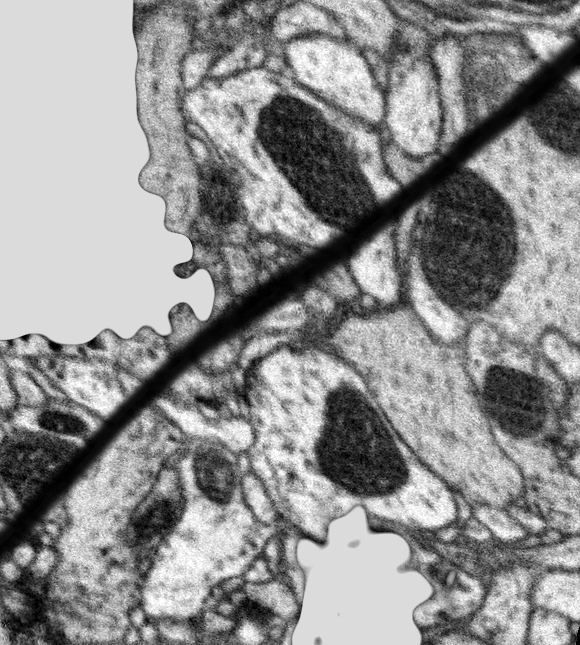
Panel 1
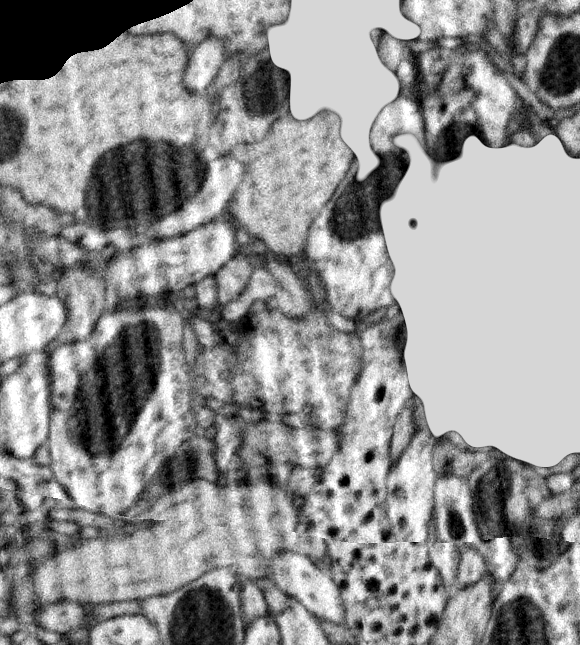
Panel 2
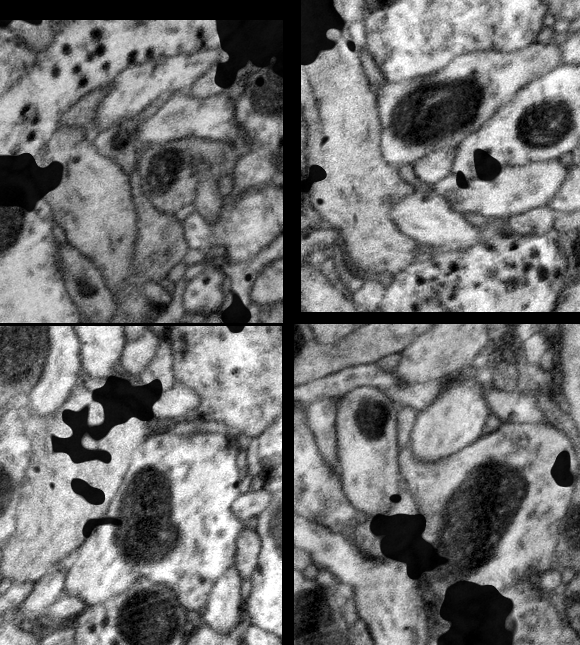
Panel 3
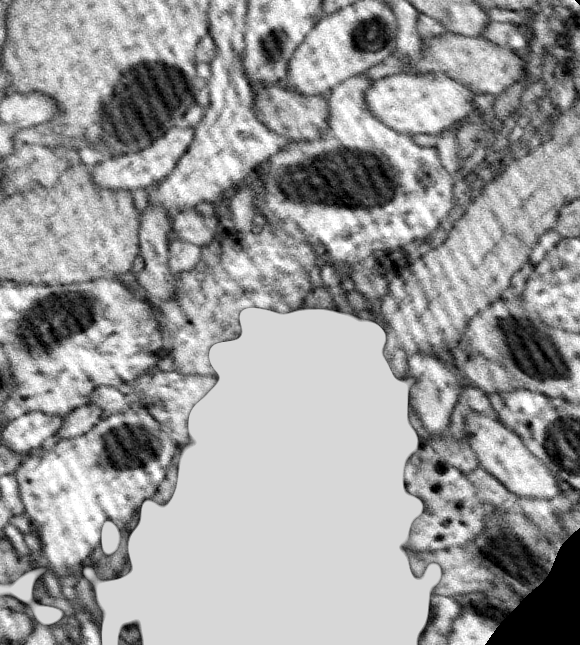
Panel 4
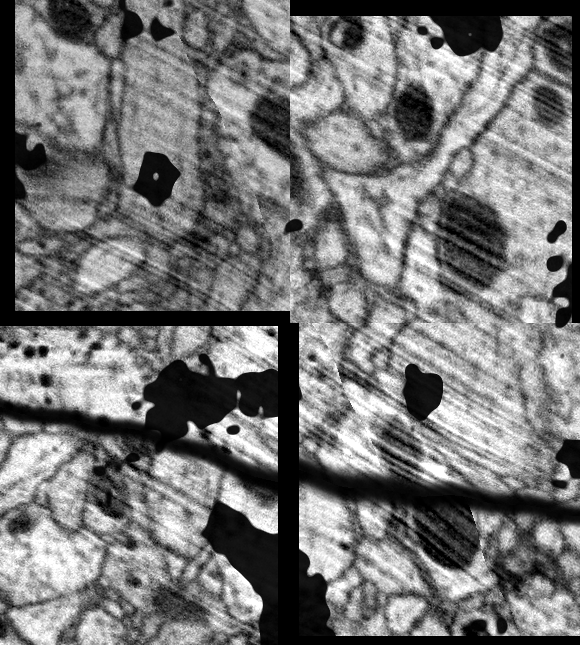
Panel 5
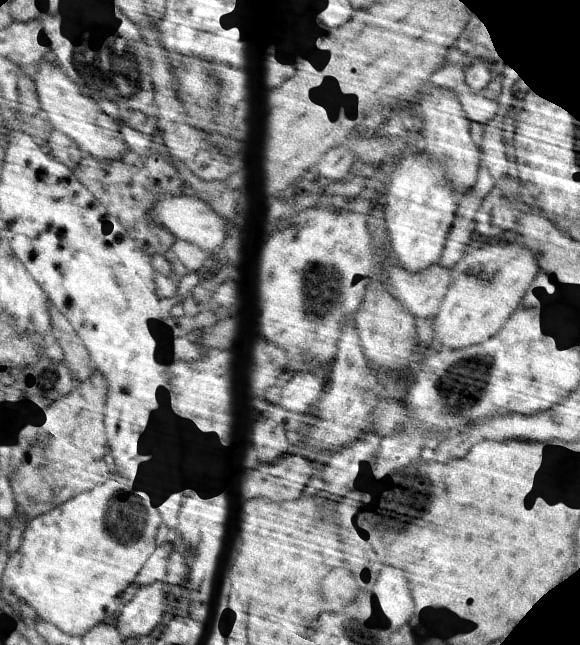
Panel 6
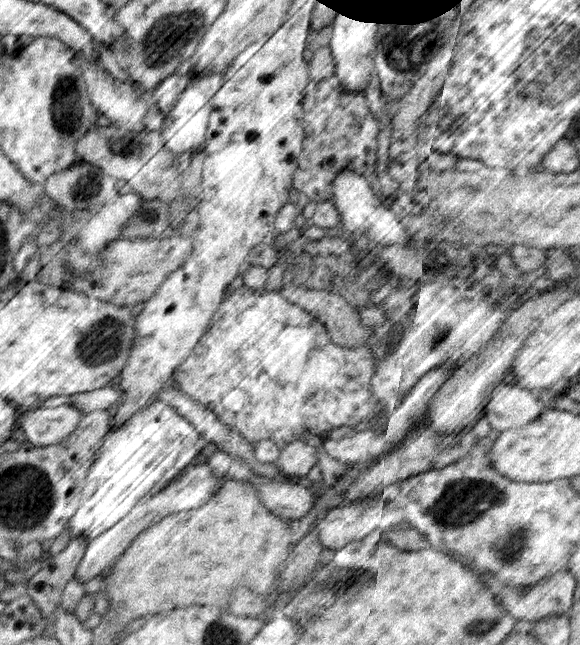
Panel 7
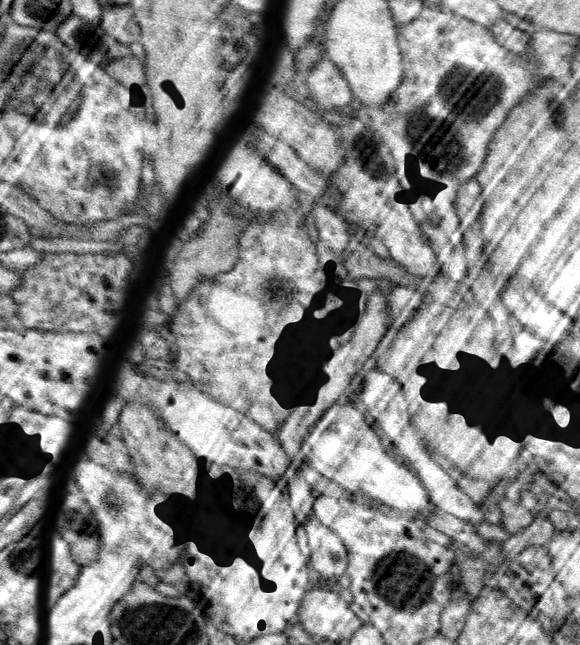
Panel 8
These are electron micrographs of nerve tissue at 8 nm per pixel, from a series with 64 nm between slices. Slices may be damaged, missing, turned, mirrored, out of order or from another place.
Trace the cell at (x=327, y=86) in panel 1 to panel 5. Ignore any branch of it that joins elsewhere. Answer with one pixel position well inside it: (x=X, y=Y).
(x=282, y=12)

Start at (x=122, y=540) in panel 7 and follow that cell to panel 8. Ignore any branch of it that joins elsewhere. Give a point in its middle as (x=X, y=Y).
(x=386, y=405)

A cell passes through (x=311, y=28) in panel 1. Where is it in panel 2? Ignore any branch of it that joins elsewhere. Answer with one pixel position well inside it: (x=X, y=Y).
(x=39, y=486)

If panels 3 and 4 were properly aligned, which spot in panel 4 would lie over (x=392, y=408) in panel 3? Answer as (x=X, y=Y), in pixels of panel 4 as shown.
(x=386, y=49)

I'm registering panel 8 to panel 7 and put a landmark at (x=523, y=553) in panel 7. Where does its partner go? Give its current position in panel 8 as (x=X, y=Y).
(x=477, y=80)

